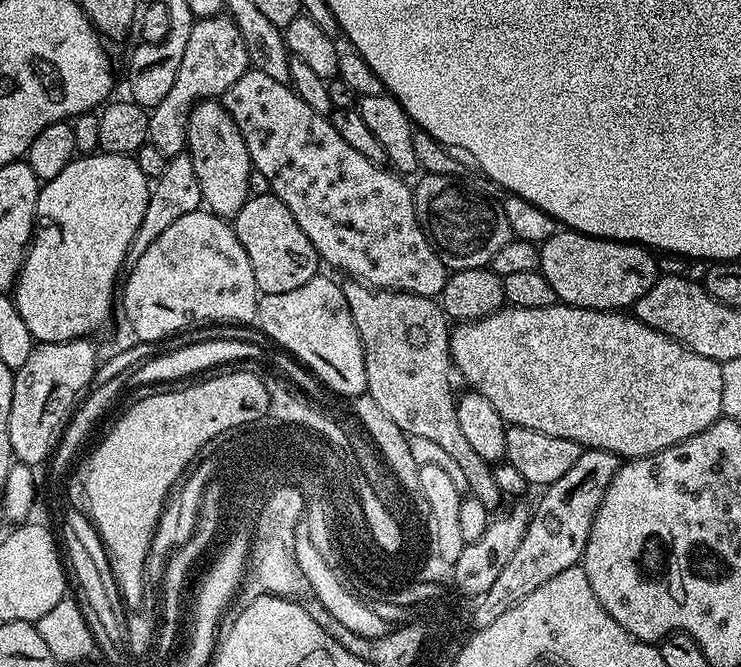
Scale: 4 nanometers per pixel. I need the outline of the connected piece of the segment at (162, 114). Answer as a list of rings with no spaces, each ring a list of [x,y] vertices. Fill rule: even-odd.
[[[221,14],[197,19],[190,30],[190,38],[186,42],[186,54],[182,54],[182,66],[178,66],[178,74],[174,78],[174,86],[170,86],[170,94],[166,94],[166,98],[162,98],[162,102],[155,104],[148,112],[148,143],[158,146],[158,150],[162,150],[162,154],[167,157],[177,156],[178,153],[185,151],[188,146],[188,119],[192,113],[192,107],[195,104],[199,104],[202,100],[214,100],[223,97],[224,92],[230,90],[230,86],[234,86],[234,82],[238,82],[238,78],[242,78],[242,74],[249,71],[249,68],[246,46],[243,45],[242,34],[239,32],[238,26],[235,25],[232,17],[227,14]]]

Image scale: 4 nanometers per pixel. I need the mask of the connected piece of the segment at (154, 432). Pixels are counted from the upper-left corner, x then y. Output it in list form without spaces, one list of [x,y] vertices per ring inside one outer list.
[[[221,372],[224,372],[221,376],[209,375],[189,383],[186,390],[139,397],[137,404],[130,405],[121,414],[120,421],[105,434],[104,441],[93,450],[92,457],[88,460],[88,473],[82,479],[82,496],[95,527],[95,534],[104,544],[106,568],[115,591],[118,596],[120,591],[120,596],[124,599],[124,608],[136,607],[136,600],[142,599],[146,594],[146,586],[140,580],[140,568],[144,568],[144,548],[148,548],[148,532],[152,532],[157,513],[168,503],[172,476],[184,468],[184,460],[188,460],[188,456],[199,457],[206,444],[216,435],[253,424],[267,414],[270,396],[264,396],[264,388],[260,388],[261,377],[256,372]]]

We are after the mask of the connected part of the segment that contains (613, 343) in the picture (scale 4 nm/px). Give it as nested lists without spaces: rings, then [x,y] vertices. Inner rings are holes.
[[[557,302],[554,306],[546,306],[542,310],[526,310],[505,306],[500,311],[490,314],[481,320],[460,322],[451,329],[449,338],[451,362],[455,371],[464,375],[467,387],[473,392],[482,394],[494,410],[504,419],[505,424],[517,428],[538,430],[542,434],[550,434],[554,438],[570,438],[578,442],[581,449],[601,448],[621,458],[652,456],[663,448],[674,446],[702,430],[706,430],[716,420],[721,419],[722,406],[722,364],[719,360],[702,358],[702,354],[694,354],[684,344],[671,340],[666,334],[646,326],[634,314],[624,310],[603,312],[597,308],[576,308],[572,304]]]

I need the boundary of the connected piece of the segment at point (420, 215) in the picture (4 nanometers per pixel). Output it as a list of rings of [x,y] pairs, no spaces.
[[[430,173],[421,175],[421,180],[414,184],[412,197],[416,207],[416,217],[420,223],[420,229],[426,234],[426,238],[432,243],[432,248],[442,258],[442,262],[450,270],[458,268],[483,268],[491,265],[494,254],[506,246],[506,242],[513,239],[510,230],[510,222],[506,222],[503,203],[489,199],[480,190],[471,192],[463,188],[462,183],[457,182],[451,176],[439,176]]]

